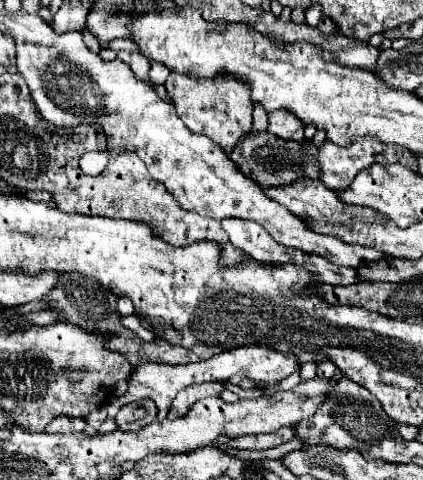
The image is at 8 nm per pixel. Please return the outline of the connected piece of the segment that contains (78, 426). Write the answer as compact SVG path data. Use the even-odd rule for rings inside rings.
M58 416L54 418L48 426L46 432L54 434L54 432L82 432L86 426L86 422L82 418L68 418L68 416Z

